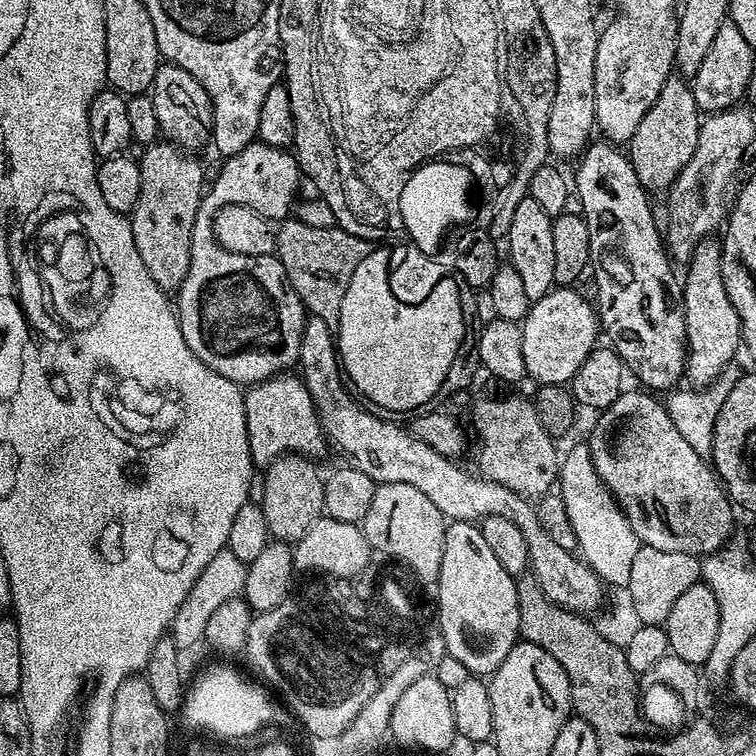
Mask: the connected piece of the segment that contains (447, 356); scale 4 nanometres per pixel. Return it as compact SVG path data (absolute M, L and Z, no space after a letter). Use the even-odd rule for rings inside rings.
M380 254L380 260L376 264L376 256L372 256L372 262L360 264L350 292L346 296L344 304L344 322L342 322L342 343L337 345L337 355L341 360L341 367L349 380L372 402L376 405L392 412L406 412L414 410L426 403L433 397L439 395L442 382L445 381L446 374L449 373L450 366L457 356L458 350L465 343L464 334L464 296L456 296L454 286L444 279L444 284L440 284L430 298L425 299L416 308L402 306L396 302L390 292L388 292L387 282L392 278L392 258L384 258ZM364 310L372 310L372 330L366 332L364 320ZM348 320L354 324L348 326Z

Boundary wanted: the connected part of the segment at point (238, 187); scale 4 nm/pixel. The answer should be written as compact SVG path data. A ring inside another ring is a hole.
M259 142L246 146L246 150L242 150L238 154L227 157L223 163L220 173L216 176L216 181L213 184L211 181L210 187L201 198L200 209L194 218L194 234L190 246L190 270L175 293L174 311L180 322L182 338L186 338L186 346L190 346L190 350L194 350L194 354L203 364L210 366L210 370L222 374L222 378L230 378L230 382L241 386L251 386L297 367L306 309L295 290L260 292L260 296L228 296L228 292L220 292L220 280L212 280L212 276L220 276L220 268L224 268L224 272L244 272L244 268L248 268L248 272L256 272L256 276L260 276L260 268L256 268L256 264L252 264L252 256L232 253L219 244L213 232L213 220L216 212L222 210L226 205L244 204L246 207L253 208L269 222L283 221L297 203L296 191L300 188L300 180L302 184L302 173L300 163L297 162L291 151Z

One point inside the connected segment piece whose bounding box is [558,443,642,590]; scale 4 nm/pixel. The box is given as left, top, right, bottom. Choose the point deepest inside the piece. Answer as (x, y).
(604, 538)

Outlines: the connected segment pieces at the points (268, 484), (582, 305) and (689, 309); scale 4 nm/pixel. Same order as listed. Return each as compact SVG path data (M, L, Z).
M279 456L263 469L264 489L258 503L266 514L268 535L276 542L295 542L324 515L324 476L316 469L317 461L306 456Z
M553 287L529 307L528 315L522 321L522 355L529 377L536 379L537 385L567 385L578 374L578 366L586 362L593 348L597 347L596 335L602 329L593 301L588 300L575 287Z
M708 238L697 248L686 265L688 273L682 276L684 294L684 317L686 318L686 340L688 342L687 383L692 386L707 386L715 382L721 372L733 363L742 348L740 319L726 294L726 282L722 282L722 262L719 239Z

